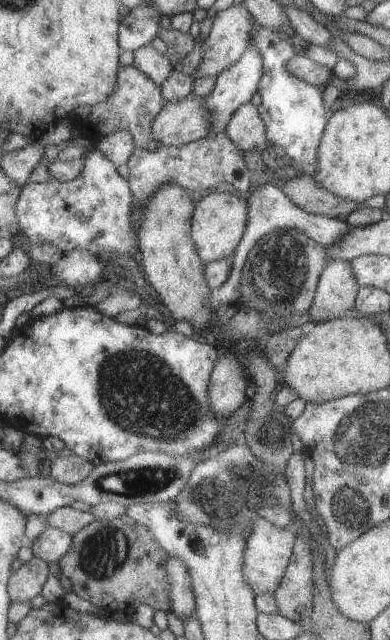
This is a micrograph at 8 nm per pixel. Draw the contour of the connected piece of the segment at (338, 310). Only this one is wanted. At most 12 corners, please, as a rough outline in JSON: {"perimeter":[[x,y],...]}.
{"perimeter":[[328,259],[309,323],[345,316],[360,288],[350,261]]}

